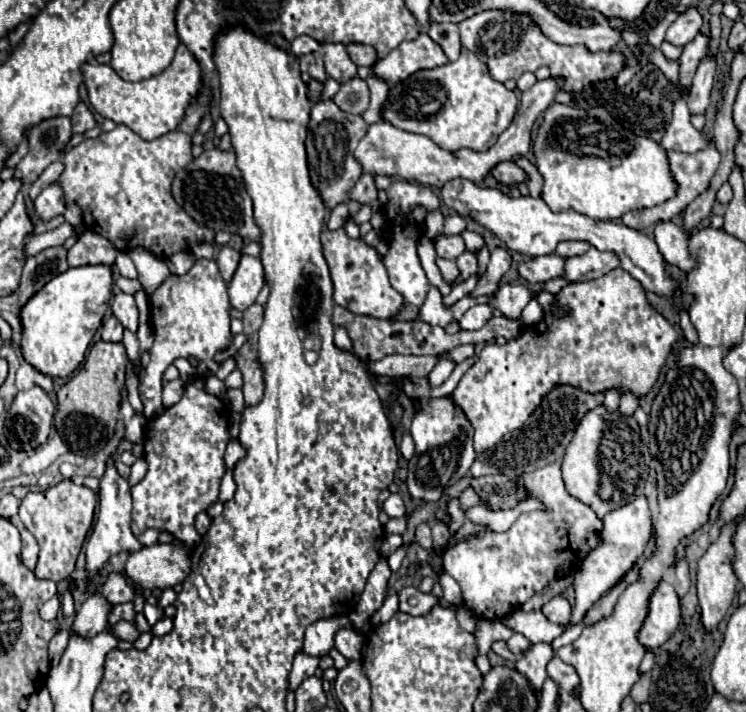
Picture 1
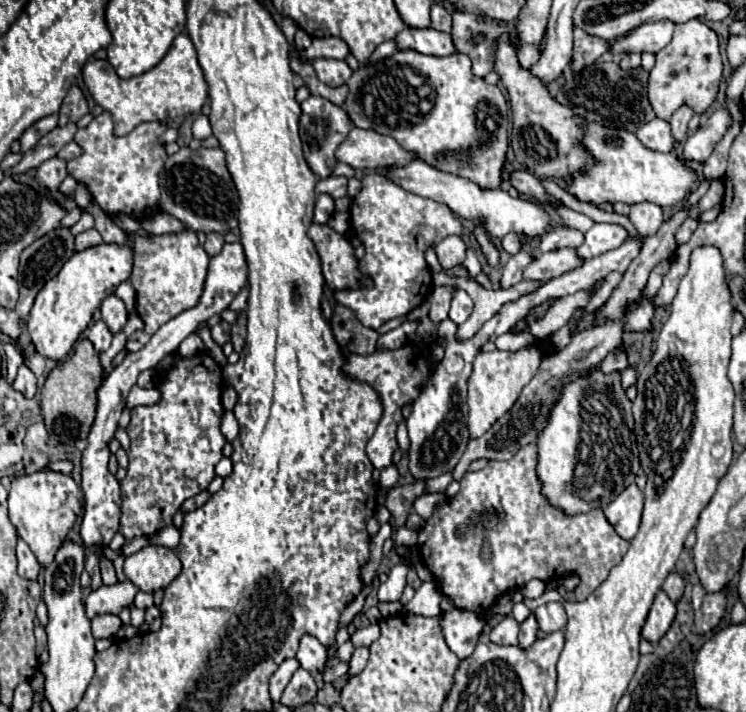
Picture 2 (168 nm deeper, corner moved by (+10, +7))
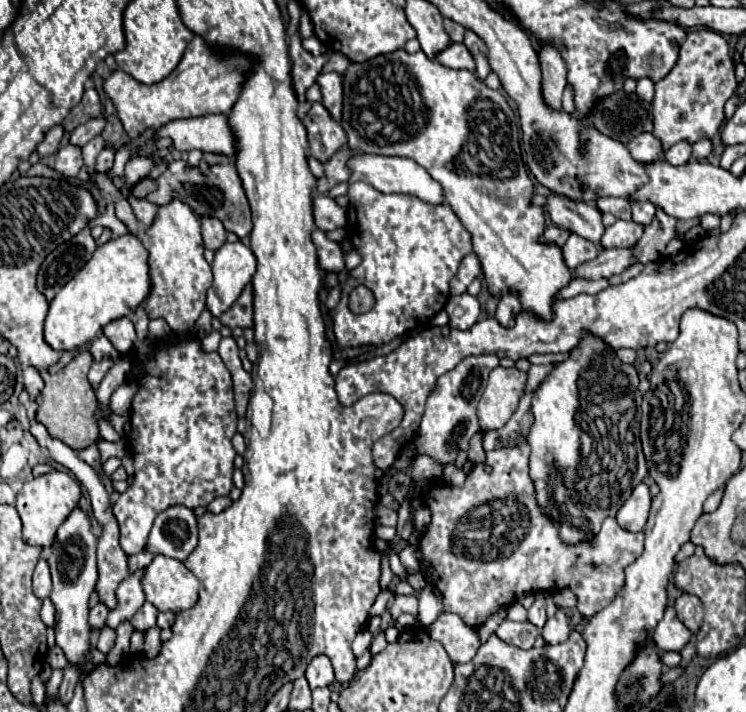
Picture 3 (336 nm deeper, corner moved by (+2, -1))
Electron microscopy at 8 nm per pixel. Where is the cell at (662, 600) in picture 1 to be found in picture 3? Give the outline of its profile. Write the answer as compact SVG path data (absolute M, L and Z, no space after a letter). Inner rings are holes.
M670 605L664 611L662 621L658 621L654 629L654 641L662 651L682 651L686 643L692 639L692 633L684 627L676 617L676 609Z

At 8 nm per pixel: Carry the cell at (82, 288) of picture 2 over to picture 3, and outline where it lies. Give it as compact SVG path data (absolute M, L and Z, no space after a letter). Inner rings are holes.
M132 233L110 239L94 251L92 259L52 299L44 327L46 343L56 351L82 347L84 343L92 341L104 325L126 317L130 311L140 307L150 295L150 287L148 251L140 239Z

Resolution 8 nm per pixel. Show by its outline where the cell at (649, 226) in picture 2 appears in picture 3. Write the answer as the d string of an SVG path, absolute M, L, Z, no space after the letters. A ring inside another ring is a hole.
M632 201L632 219L640 225L648 225L654 219L656 207L650 201Z

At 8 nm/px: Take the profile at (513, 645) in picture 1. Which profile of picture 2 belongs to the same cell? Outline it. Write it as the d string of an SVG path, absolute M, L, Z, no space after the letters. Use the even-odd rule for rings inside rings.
M512 615L504 617L490 633L490 641L496 645L518 645L518 623Z

